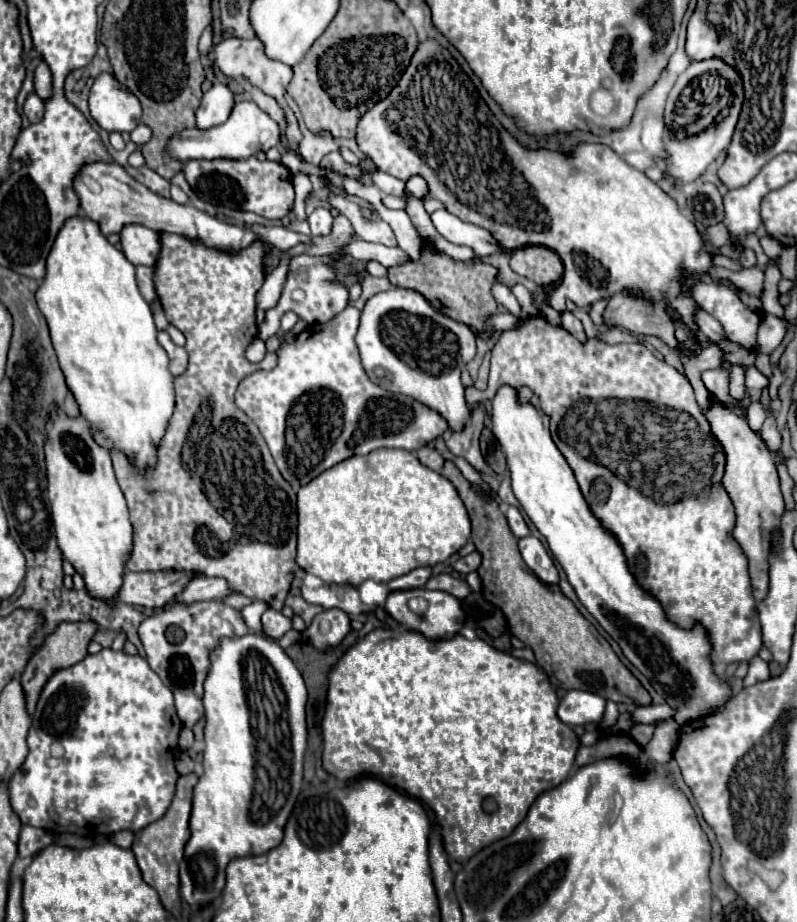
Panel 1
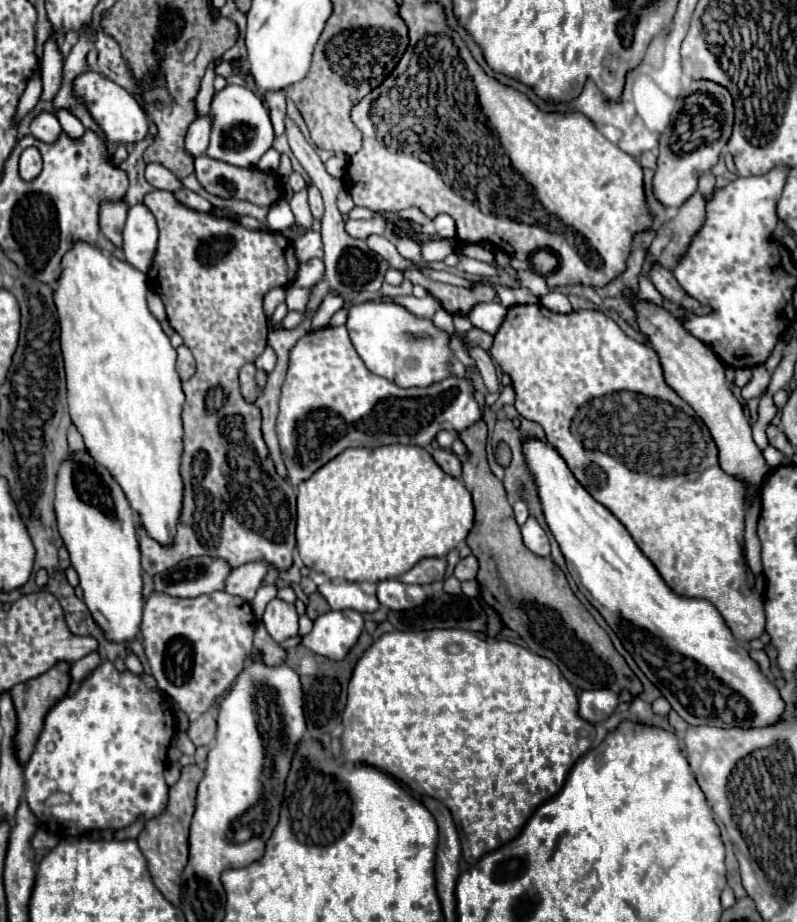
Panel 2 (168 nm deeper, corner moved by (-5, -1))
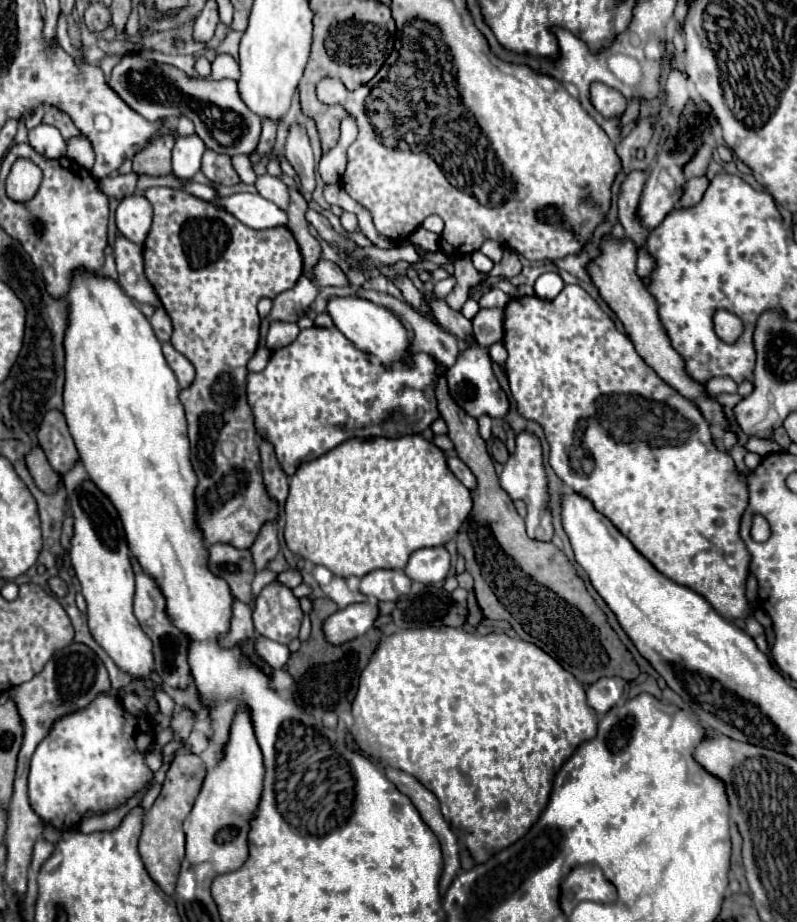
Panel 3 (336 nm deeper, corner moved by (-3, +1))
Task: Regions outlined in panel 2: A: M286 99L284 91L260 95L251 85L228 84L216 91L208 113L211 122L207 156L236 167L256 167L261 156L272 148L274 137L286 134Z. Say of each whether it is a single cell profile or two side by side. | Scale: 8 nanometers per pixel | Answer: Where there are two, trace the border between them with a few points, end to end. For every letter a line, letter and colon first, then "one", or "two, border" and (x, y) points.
A: two, border (261, 95), (267, 108), (274, 136)

